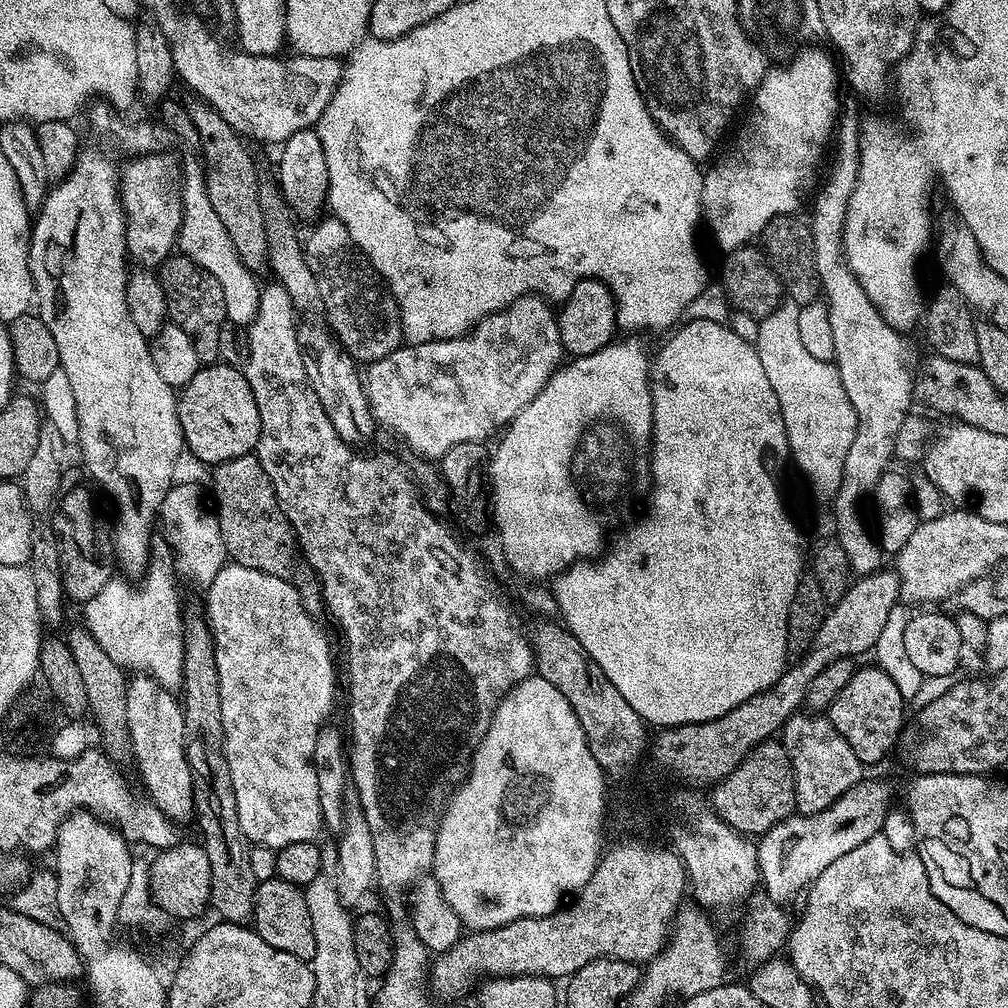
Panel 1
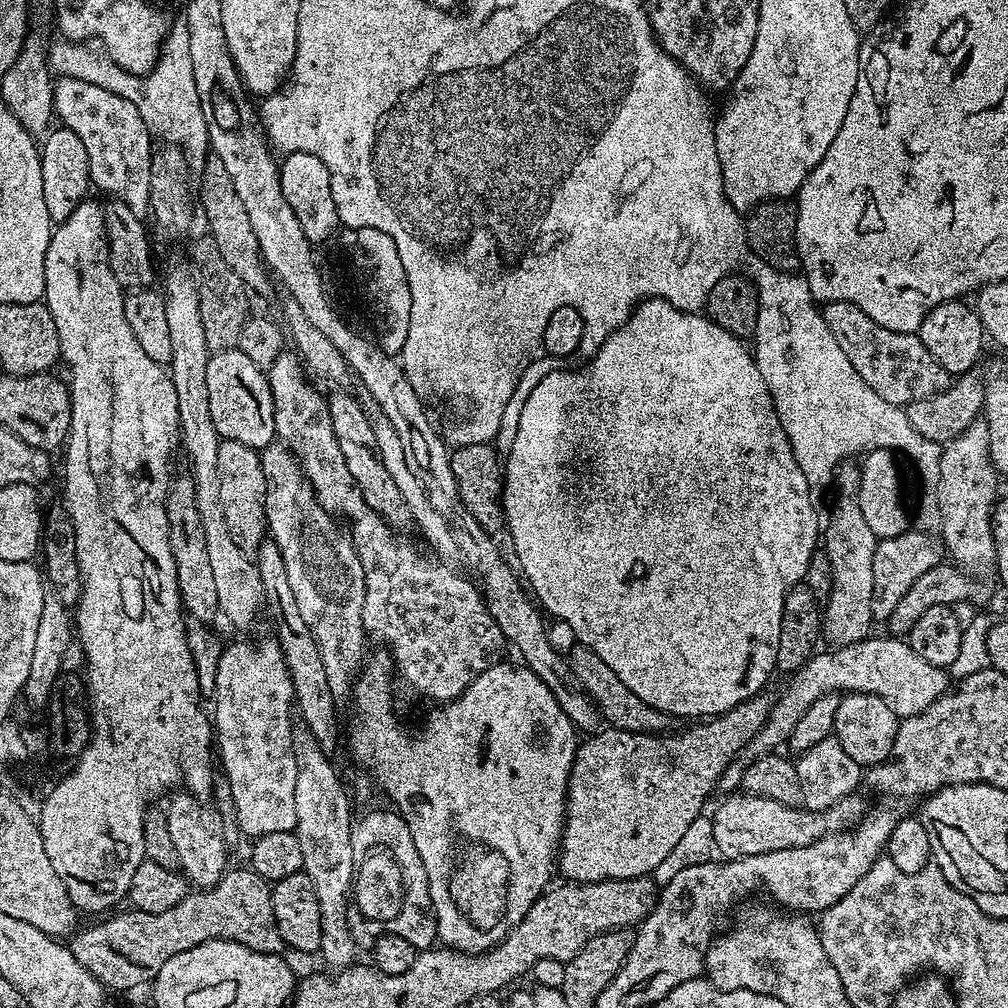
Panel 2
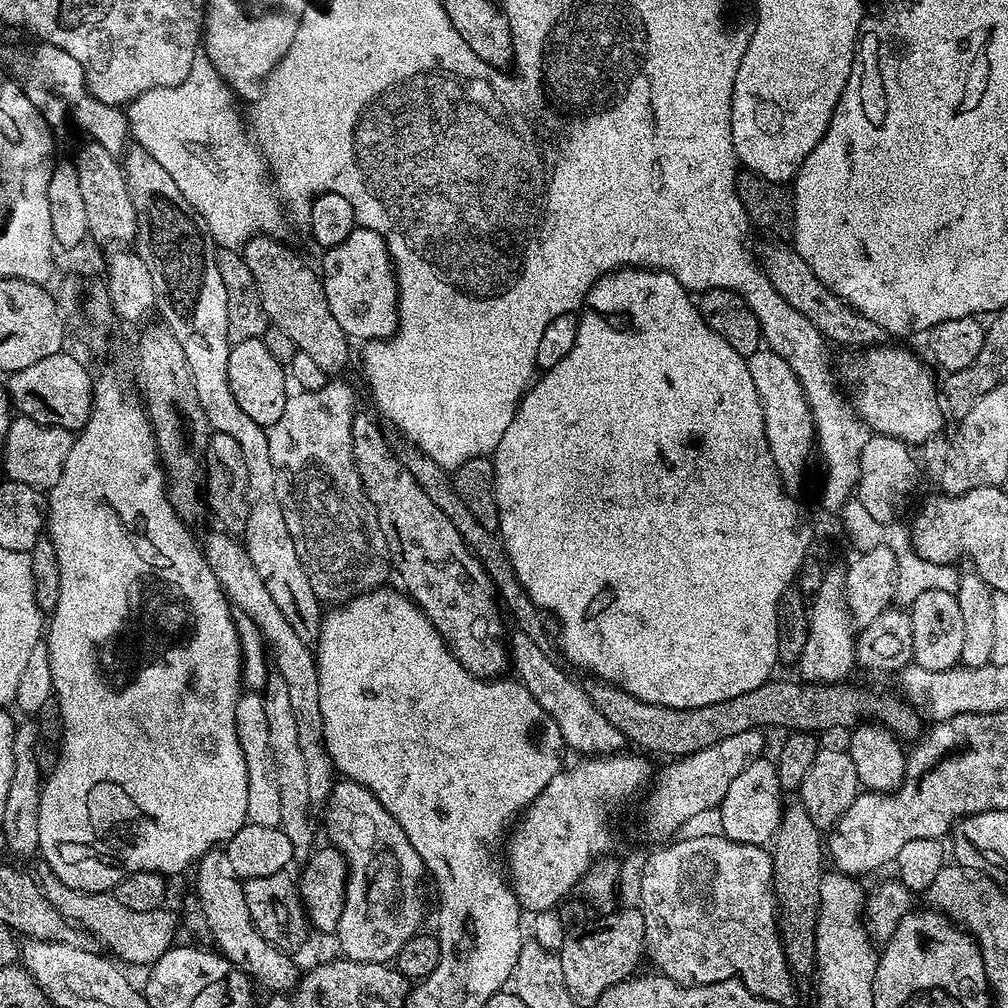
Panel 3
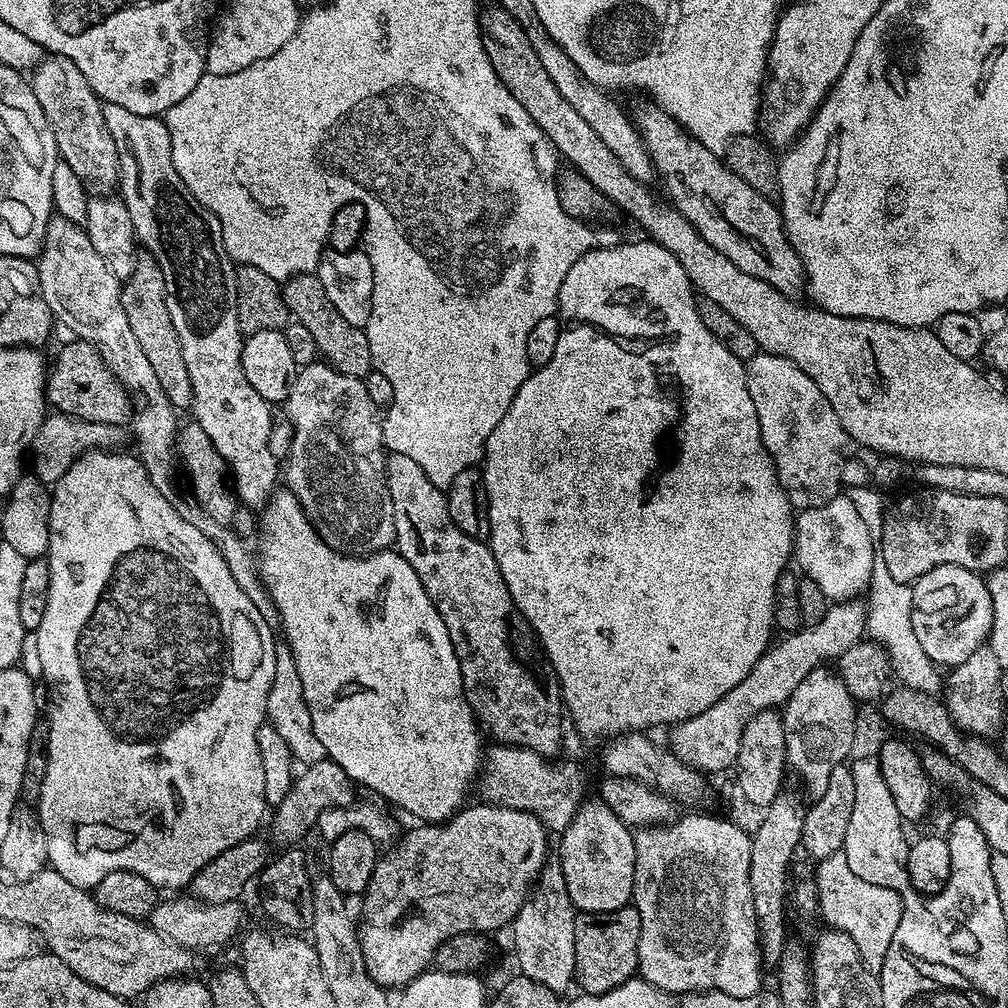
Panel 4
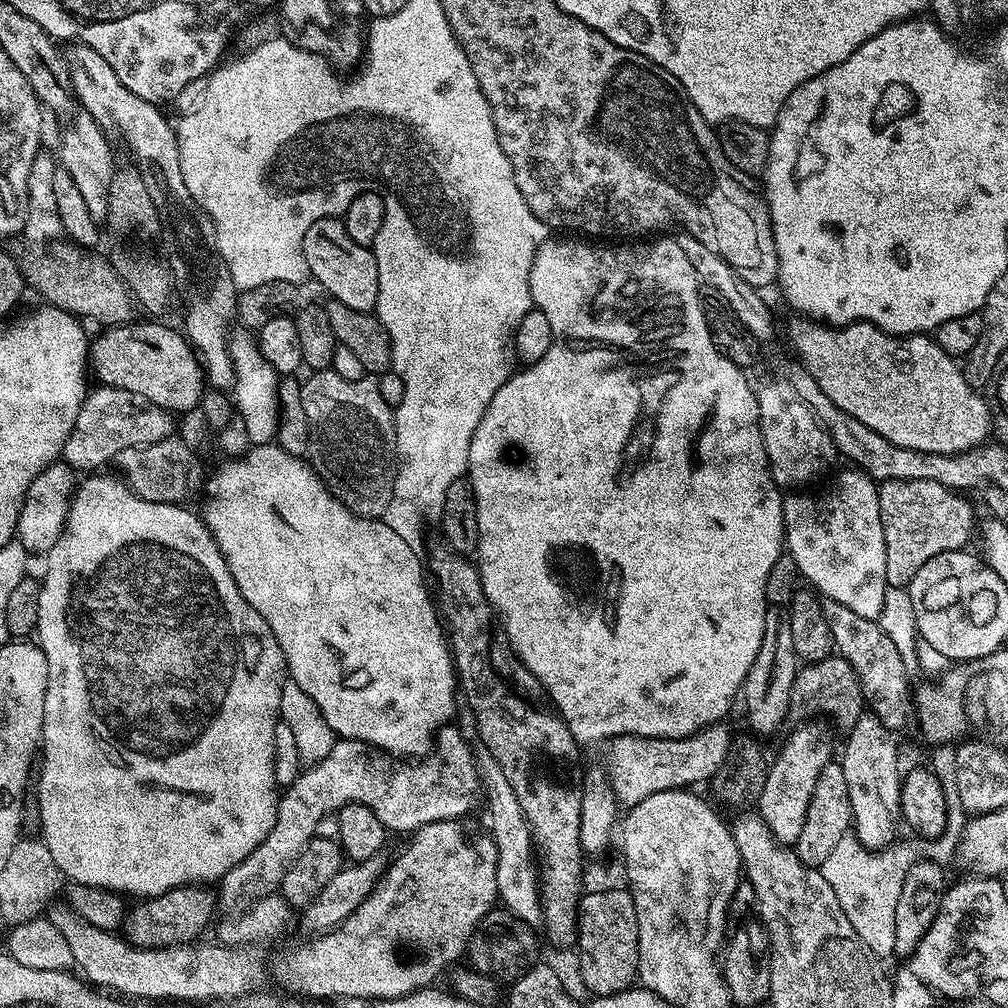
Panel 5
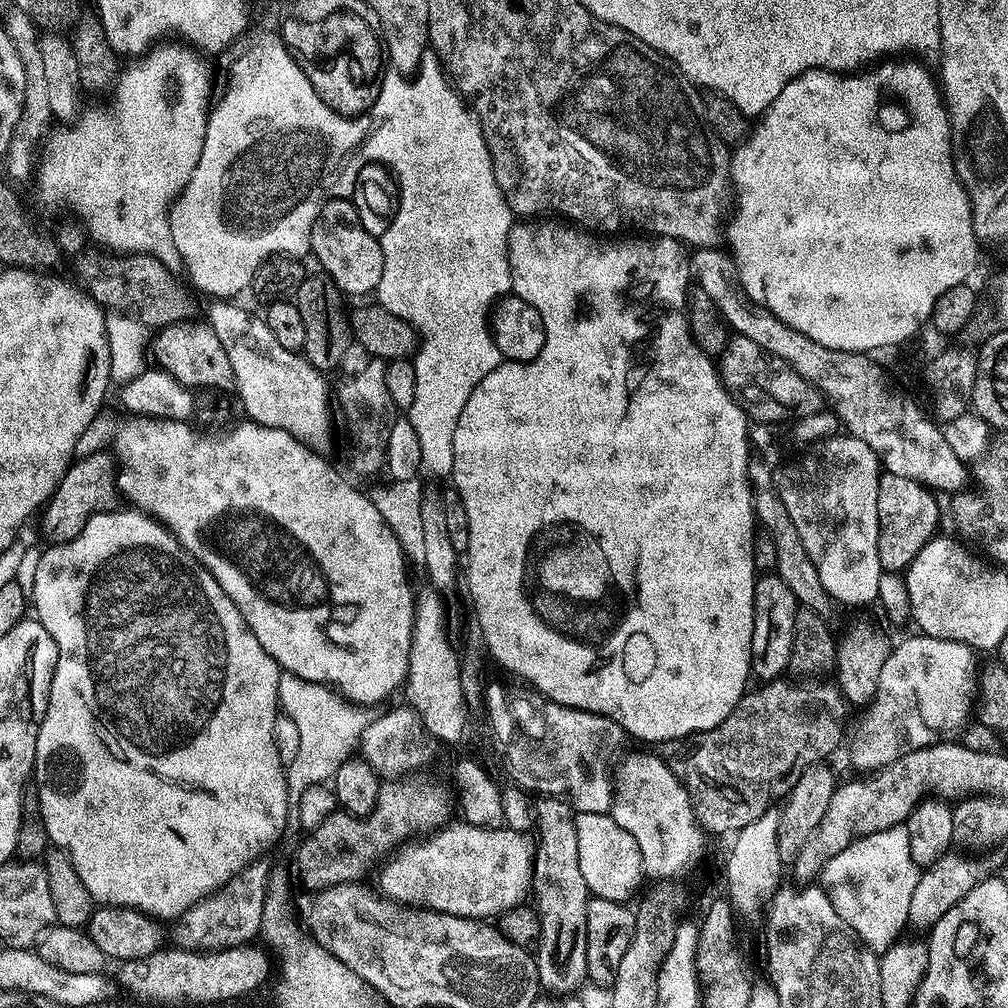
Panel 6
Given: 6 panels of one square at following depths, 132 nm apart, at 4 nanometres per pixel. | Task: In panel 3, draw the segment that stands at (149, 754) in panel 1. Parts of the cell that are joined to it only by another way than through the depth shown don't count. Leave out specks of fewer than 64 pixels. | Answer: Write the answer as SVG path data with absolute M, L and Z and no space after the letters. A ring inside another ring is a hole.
M223 847L210 849L206 855L200 857L195 865L196 885L194 891L201 899L203 913L210 922L213 930L215 947L235 968L241 968L249 980L265 988L265 993L280 994L285 990L295 989L298 983L298 971L292 965L287 951L269 944L254 926L246 906L246 894L239 876L232 869L232 857ZM224 851L224 852L223 852ZM260 983L260 984L259 984Z

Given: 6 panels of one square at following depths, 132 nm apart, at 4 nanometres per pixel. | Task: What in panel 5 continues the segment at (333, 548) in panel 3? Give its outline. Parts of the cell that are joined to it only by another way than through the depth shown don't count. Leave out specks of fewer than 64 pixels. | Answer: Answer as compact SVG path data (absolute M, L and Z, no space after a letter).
M316 370L311 373L312 376L300 388L300 408L304 411L304 420L308 423L308 448L306 453L307 459L310 461L312 468L320 475L324 485L332 491L332 495L337 496L343 504L356 516L367 516L369 518L380 518L387 513L390 506L390 498L394 494L394 486L396 485L396 469L398 460L396 455L396 418L394 415L393 405L388 405L388 400L384 397L384 392L375 384L375 379L364 378L368 380L347 380L344 376L339 376L336 370Z

